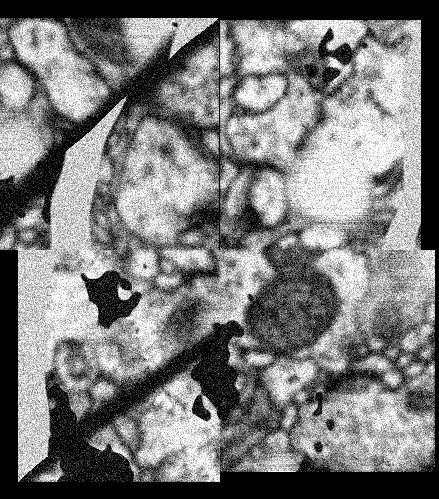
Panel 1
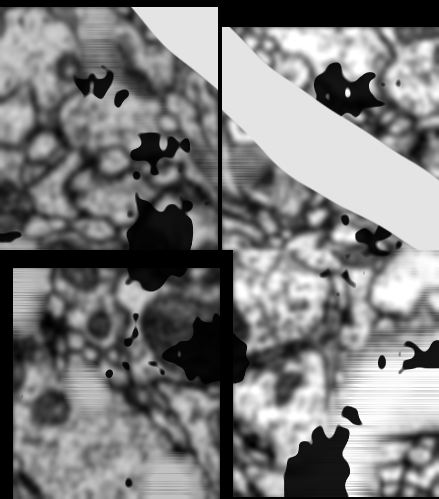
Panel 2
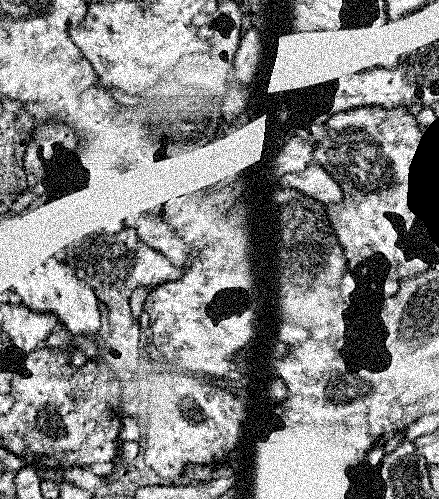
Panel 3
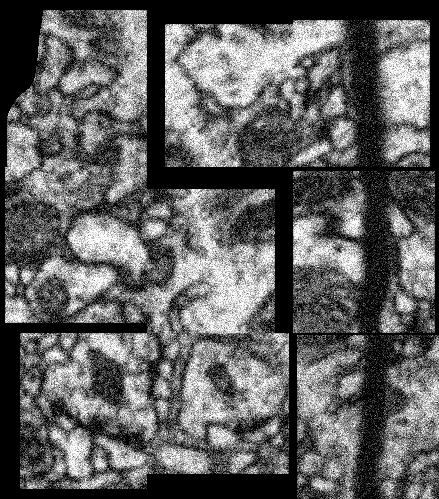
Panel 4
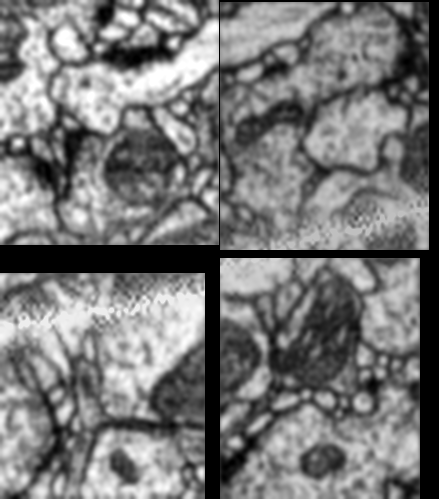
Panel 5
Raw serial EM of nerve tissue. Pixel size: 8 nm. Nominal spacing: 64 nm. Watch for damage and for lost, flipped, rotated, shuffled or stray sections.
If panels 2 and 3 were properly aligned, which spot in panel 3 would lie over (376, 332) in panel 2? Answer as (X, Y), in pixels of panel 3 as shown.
(99, 360)

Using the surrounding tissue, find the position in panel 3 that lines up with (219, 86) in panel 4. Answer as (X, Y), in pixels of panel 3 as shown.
(113, 63)

